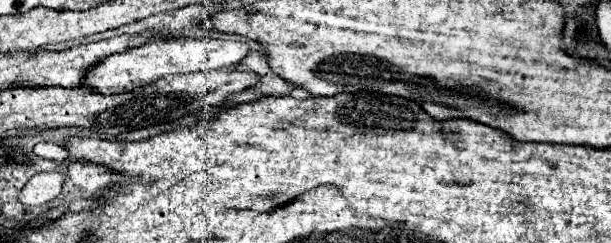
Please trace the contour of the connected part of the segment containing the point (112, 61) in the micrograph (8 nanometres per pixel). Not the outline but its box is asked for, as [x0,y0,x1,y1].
[81,39,247,95]

